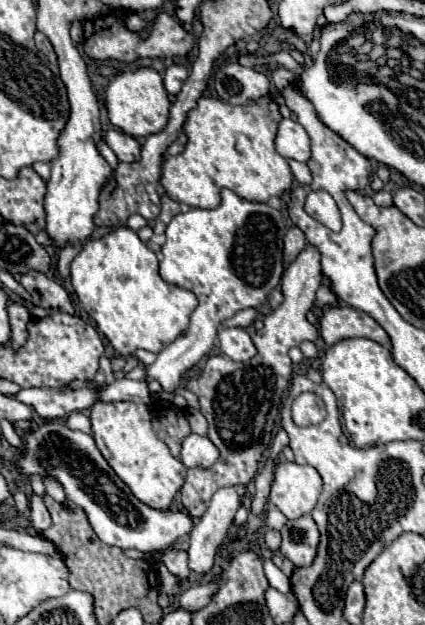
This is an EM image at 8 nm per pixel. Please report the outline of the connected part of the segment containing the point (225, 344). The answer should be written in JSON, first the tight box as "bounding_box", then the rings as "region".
{"bounding_box":[218,327,256,363],"region":[[[240,327],[220,329],[218,339],[220,339],[220,351],[226,357],[230,357],[232,361],[246,363],[248,359],[252,359],[256,355],[256,347],[254,347],[250,335],[246,333],[246,329],[240,329]]]}

